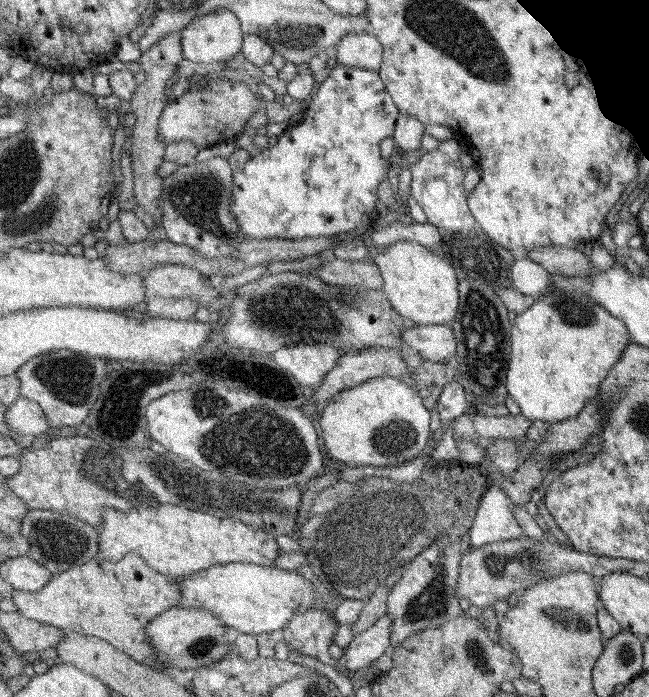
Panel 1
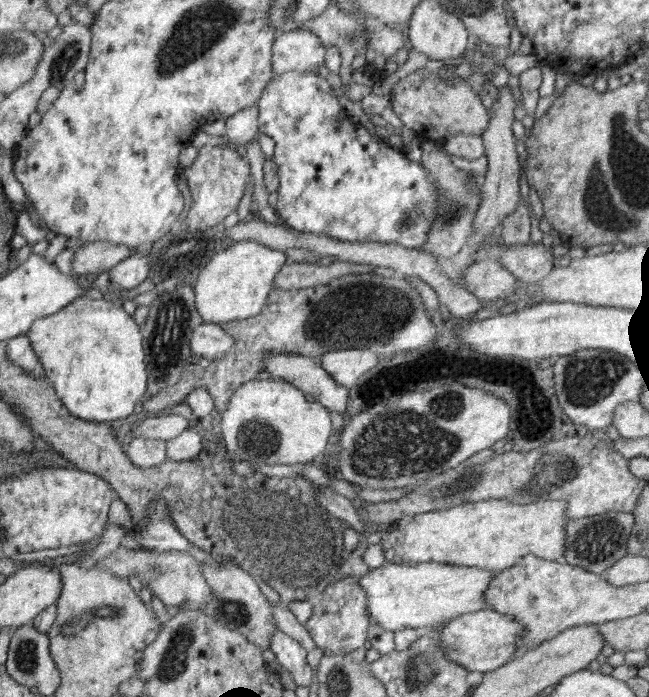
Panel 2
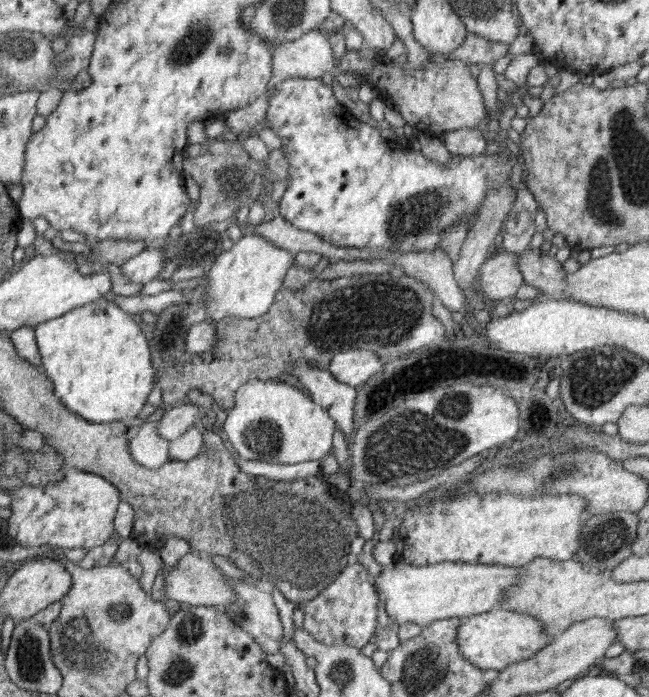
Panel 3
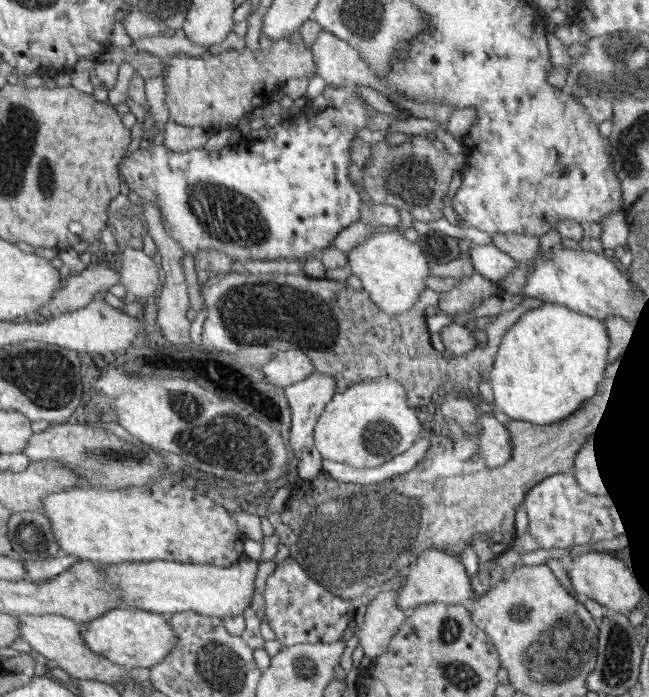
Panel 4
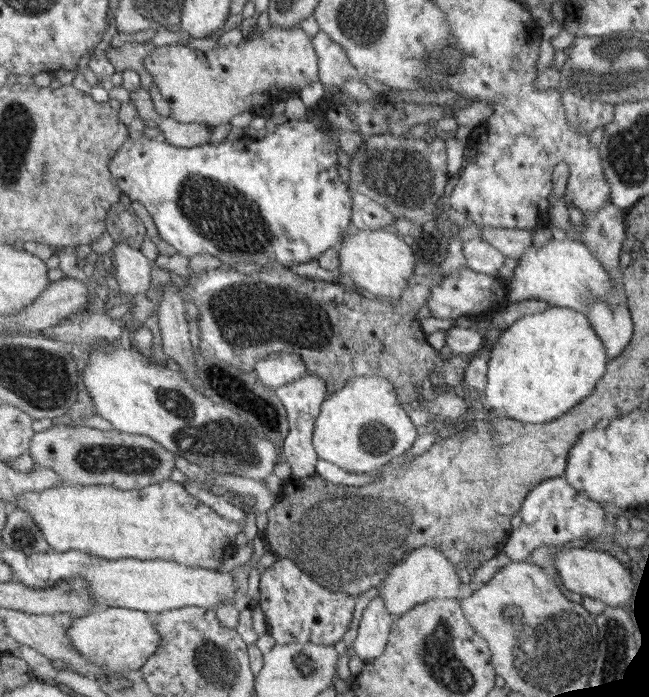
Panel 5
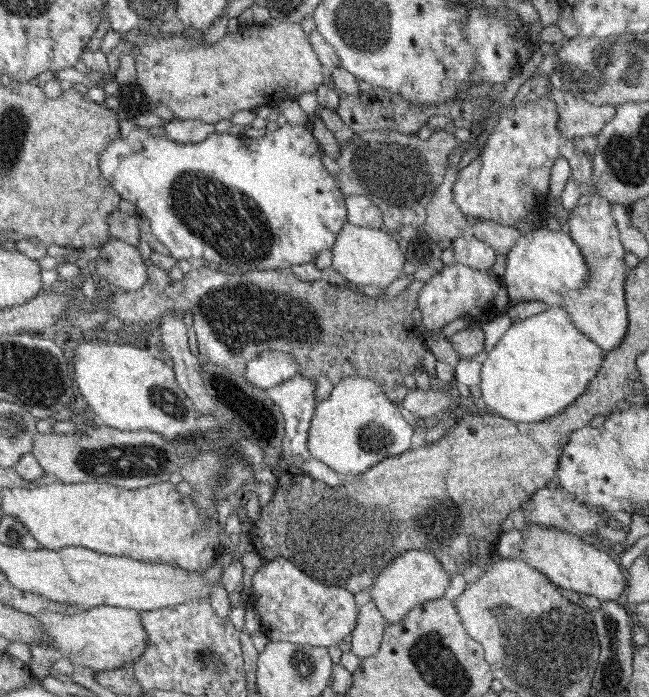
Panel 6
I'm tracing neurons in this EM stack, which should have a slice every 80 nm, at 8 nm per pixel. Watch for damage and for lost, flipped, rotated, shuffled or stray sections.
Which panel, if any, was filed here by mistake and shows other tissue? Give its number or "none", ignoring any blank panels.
none

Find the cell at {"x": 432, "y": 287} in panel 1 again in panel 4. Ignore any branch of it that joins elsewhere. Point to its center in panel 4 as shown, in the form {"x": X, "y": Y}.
{"x": 395, "y": 272}

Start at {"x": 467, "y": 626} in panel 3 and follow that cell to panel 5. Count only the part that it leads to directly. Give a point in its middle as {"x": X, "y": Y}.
{"x": 118, "y": 639}

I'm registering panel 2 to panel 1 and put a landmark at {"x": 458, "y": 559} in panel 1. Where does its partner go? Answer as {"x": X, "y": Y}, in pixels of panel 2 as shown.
{"x": 190, "y": 559}

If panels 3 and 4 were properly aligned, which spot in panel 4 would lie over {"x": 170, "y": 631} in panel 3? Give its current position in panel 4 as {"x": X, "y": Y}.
{"x": 478, "y": 631}

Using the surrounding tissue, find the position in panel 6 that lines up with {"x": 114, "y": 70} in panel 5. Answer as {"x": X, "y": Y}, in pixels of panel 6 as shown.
{"x": 114, "y": 70}

